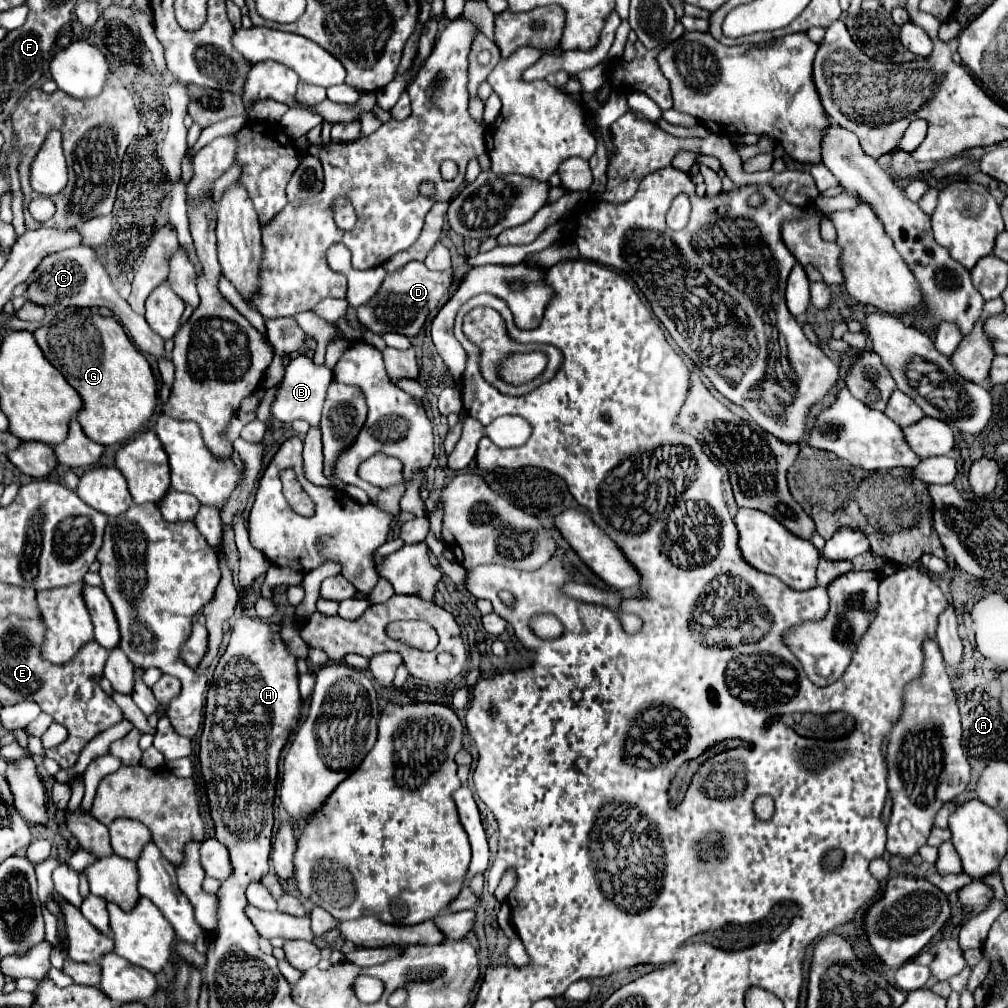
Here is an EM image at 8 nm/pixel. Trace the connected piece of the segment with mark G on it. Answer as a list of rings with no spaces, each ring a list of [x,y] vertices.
[[[76,311],[72,317],[56,317],[48,325],[42,325],[34,331],[34,337],[46,359],[56,369],[60,369],[66,381],[80,393],[84,409],[78,413],[76,419],[92,441],[100,445],[124,445],[146,429],[146,423],[150,421],[158,403],[158,381],[152,373],[148,359],[134,347],[134,343],[128,339],[122,325],[114,317],[102,317],[100,313],[90,311]]]

